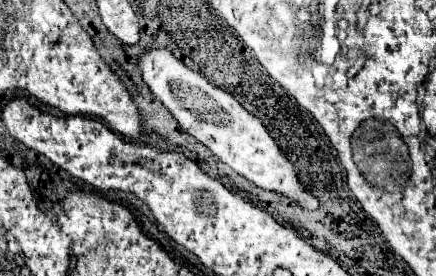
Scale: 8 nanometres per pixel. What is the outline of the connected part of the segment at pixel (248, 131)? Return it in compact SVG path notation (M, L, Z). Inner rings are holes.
M148 48L136 58L136 68L140 70L142 80L148 84L154 98L164 104L164 108L178 120L182 130L204 144L234 172L260 188L284 194L300 202L306 210L318 208L318 198L304 190L292 162L270 136L268 128L256 116L252 116L232 94L196 74L168 48Z

